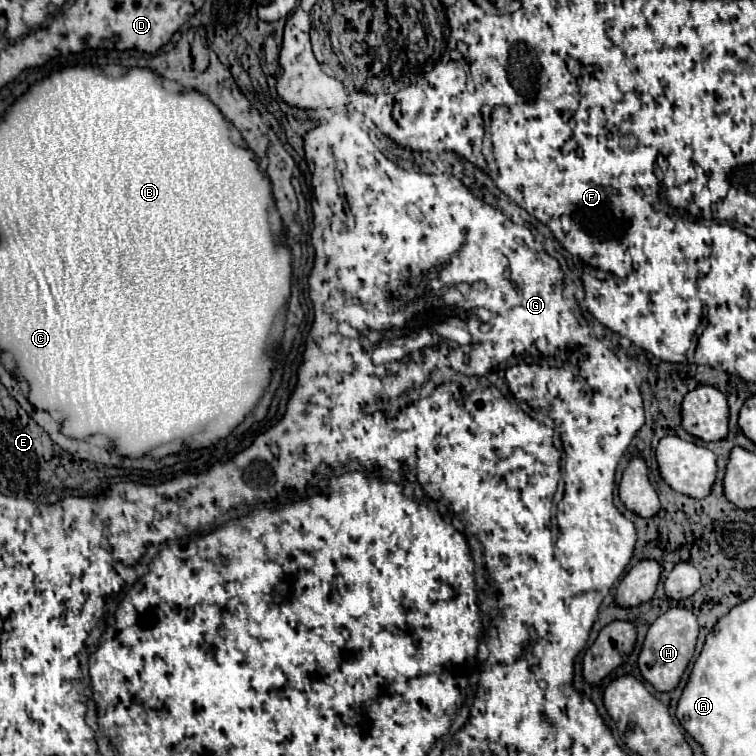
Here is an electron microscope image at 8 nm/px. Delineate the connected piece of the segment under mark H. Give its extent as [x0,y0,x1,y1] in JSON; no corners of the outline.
[638,608,700,692]

